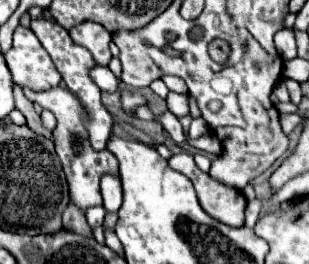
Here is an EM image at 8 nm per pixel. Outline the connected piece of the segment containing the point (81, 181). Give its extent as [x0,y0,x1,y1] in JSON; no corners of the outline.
[24,88,120,212]

